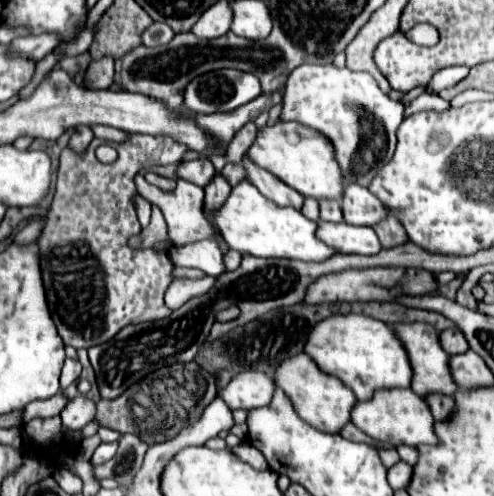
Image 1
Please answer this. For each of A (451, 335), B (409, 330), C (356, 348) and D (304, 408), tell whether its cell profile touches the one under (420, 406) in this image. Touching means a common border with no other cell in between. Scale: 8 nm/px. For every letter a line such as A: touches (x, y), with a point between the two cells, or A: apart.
A: apart
B: touches (416, 393)
C: touches (384, 389)
D: touches (351, 411)

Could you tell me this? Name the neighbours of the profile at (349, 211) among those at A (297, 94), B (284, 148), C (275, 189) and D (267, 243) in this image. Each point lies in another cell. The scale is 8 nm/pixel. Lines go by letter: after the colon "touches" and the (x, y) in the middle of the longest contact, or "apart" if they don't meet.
A: touches (357, 183)
B: touches (343, 192)
C: apart
D: apart

